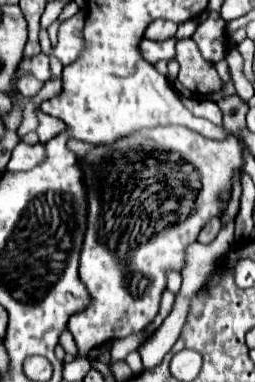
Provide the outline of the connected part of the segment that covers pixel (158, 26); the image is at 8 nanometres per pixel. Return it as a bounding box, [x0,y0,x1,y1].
[144,20,176,40]

